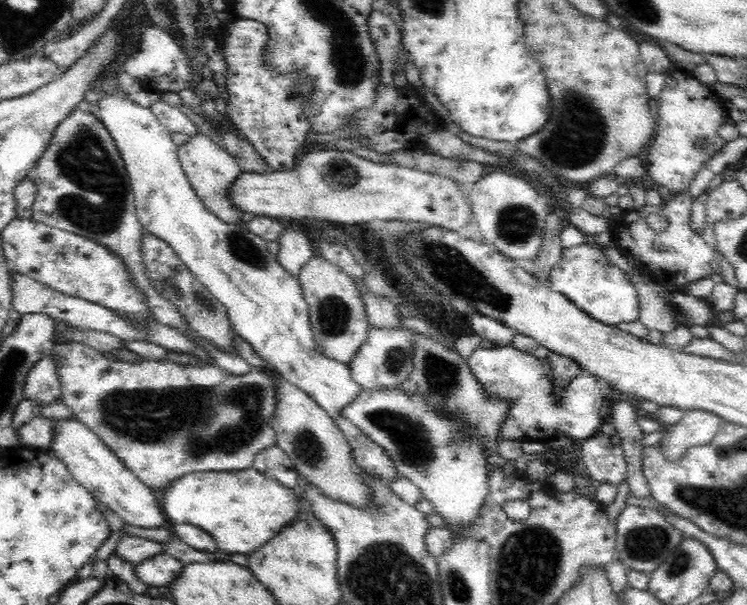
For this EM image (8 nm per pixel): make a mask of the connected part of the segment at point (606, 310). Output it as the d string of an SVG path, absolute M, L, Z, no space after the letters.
M591 242L565 248L549 274L550 289L564 295L596 321L607 325L639 319L639 296L631 280L615 262L610 262L602 247Z

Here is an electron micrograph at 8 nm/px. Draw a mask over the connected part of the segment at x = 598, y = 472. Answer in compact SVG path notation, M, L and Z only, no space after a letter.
M599 431L579 443L578 452L587 474L596 484L608 483L618 487L626 481L627 462L620 437Z

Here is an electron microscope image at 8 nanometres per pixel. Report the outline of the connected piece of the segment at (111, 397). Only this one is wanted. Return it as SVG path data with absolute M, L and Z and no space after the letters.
M78 342L55 343L52 353L56 355L56 363L58 363L58 377L60 377L60 387L62 387L62 402L72 411L75 418L83 422L120 458L121 463L134 476L137 476L148 489L152 489L156 494L160 494L165 489L168 489L175 481L178 481L178 478L182 478L182 476L192 472L216 470L224 472L224 470L250 468L250 466L253 466L256 453L276 445L275 429L272 426L272 417L274 408L276 408L276 379L272 377L270 371L248 369L246 374L235 375L214 364L196 368L195 366L182 366L181 364L170 362L167 358L150 360L149 358L141 357L138 362L130 363L107 358L104 356L103 351Z

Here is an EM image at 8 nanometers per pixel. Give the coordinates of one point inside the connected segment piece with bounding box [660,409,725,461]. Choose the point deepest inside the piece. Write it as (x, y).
(697, 427)

